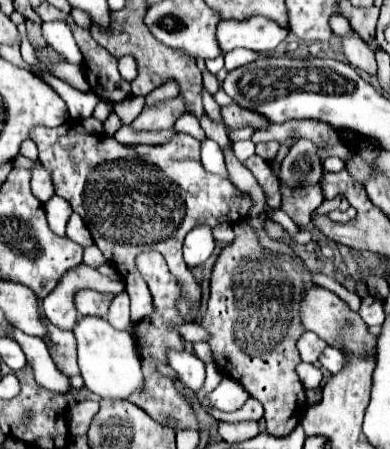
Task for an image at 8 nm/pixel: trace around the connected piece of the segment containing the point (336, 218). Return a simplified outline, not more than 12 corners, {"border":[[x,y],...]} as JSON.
{"border":[[350,206],[346,211],[334,210],[328,215],[334,222],[347,223],[356,216]]}

